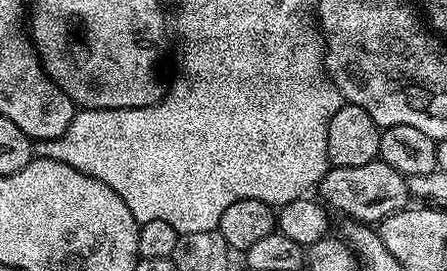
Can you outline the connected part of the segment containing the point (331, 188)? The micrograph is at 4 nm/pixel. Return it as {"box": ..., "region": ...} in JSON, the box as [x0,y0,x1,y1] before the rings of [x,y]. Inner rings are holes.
{"box":[319,158,410,225],"region":[[[379,158],[370,161],[370,165],[329,166],[328,172],[319,181],[319,191],[319,198],[333,212],[341,211],[349,215],[349,220],[369,225],[379,225],[386,217],[404,210],[410,203],[406,176],[398,173],[398,169],[390,169],[390,165]]]}

